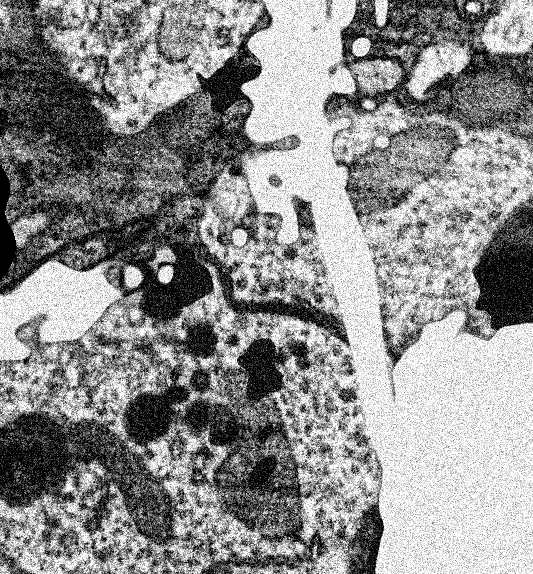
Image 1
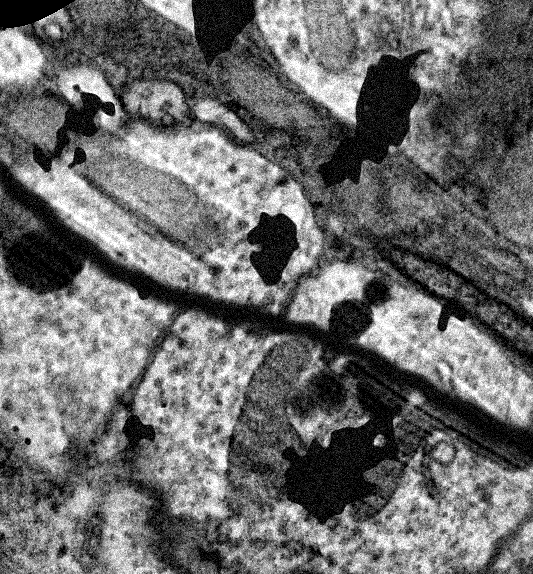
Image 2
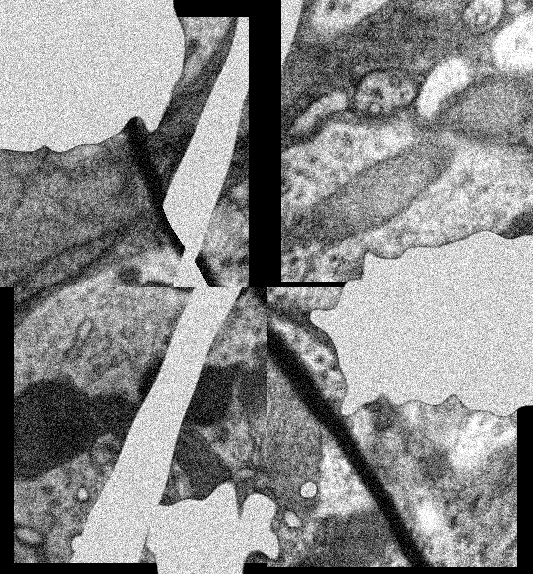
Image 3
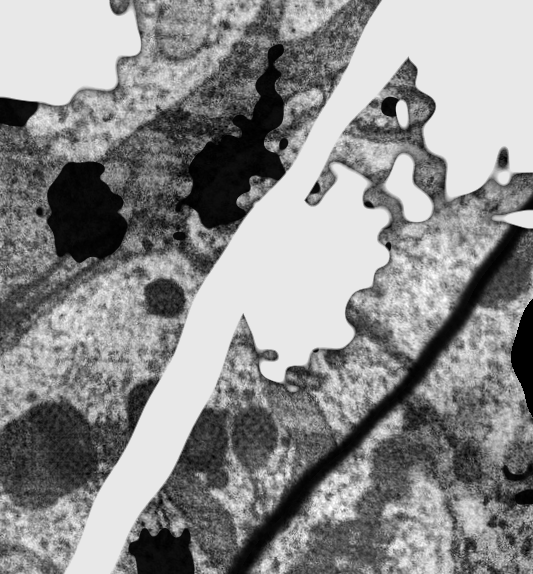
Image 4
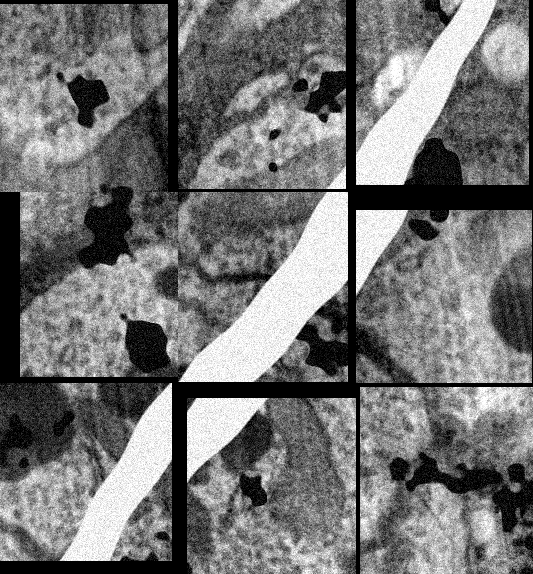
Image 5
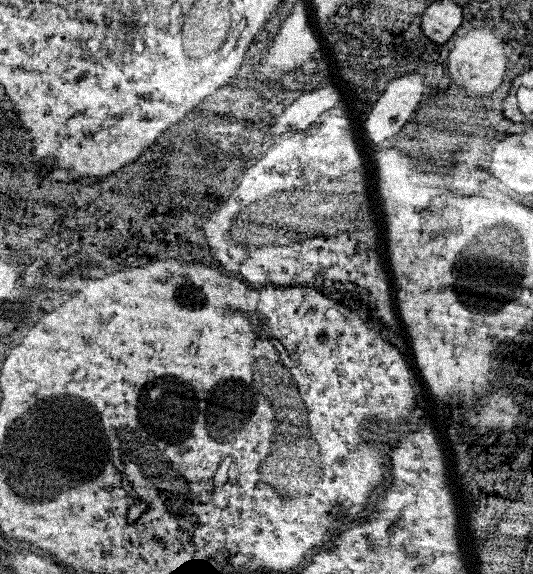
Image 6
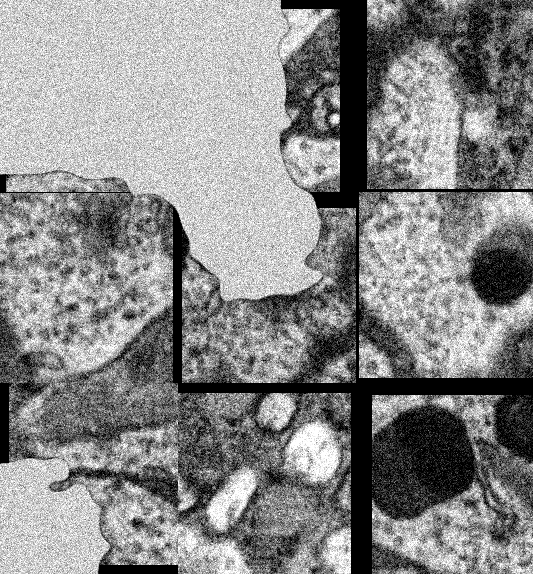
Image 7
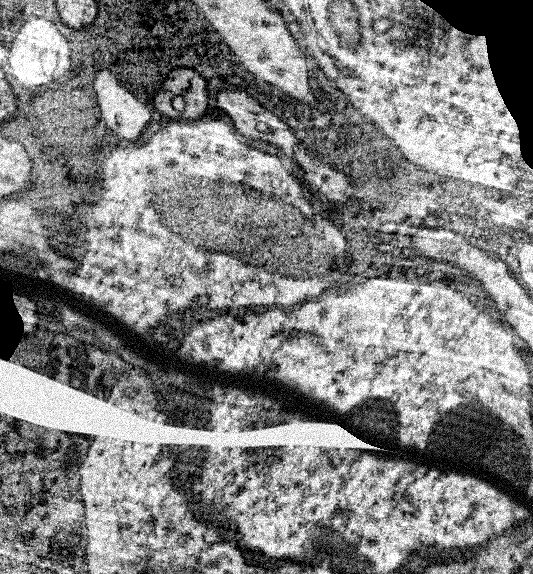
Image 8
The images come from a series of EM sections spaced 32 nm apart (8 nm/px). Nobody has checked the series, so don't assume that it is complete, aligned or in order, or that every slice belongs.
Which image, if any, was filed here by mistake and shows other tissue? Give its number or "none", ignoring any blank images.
none

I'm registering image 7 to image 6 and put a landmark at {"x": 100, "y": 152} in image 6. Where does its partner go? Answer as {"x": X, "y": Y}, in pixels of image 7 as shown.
{"x": 86, "y": 348}

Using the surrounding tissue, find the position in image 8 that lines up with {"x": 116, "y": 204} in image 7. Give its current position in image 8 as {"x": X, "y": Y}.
{"x": 411, "y": 3}

